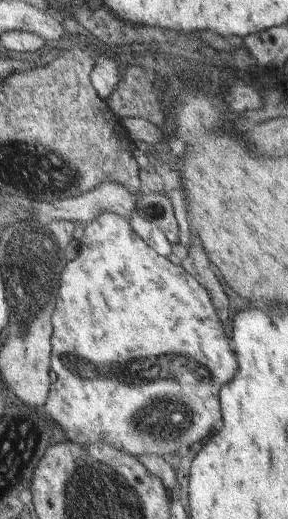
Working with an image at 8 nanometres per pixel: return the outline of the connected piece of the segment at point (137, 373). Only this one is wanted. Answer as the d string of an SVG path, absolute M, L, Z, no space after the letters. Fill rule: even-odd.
M109 212L85 224L84 234L78 240L77 256L67 261L62 270L58 297L55 301L56 310L52 316L54 379L45 407L55 420L55 424L63 432L67 432L69 440L81 442L81 444L103 442L123 449L135 458L141 458L141 462L149 464L149 470L153 470L153 474L159 476L169 494L174 496L173 491L179 486L179 474L171 466L173 455L180 457L188 451L188 448L197 452L197 446L201 446L201 442L205 442L205 438L209 438L209 434L215 434L217 426L221 426L221 406L217 406L217 392L225 382L229 382L235 376L235 370L237 370L237 362L233 354L233 338L229 338L229 326L221 322L221 314L217 314L217 305L209 299L209 290L205 289L205 285L201 285L198 278L193 278L191 274L188 274L183 266L173 264L169 258L159 254L148 242L145 242L145 239L133 230L130 218ZM75 358L79 358L77 364L73 362Z

